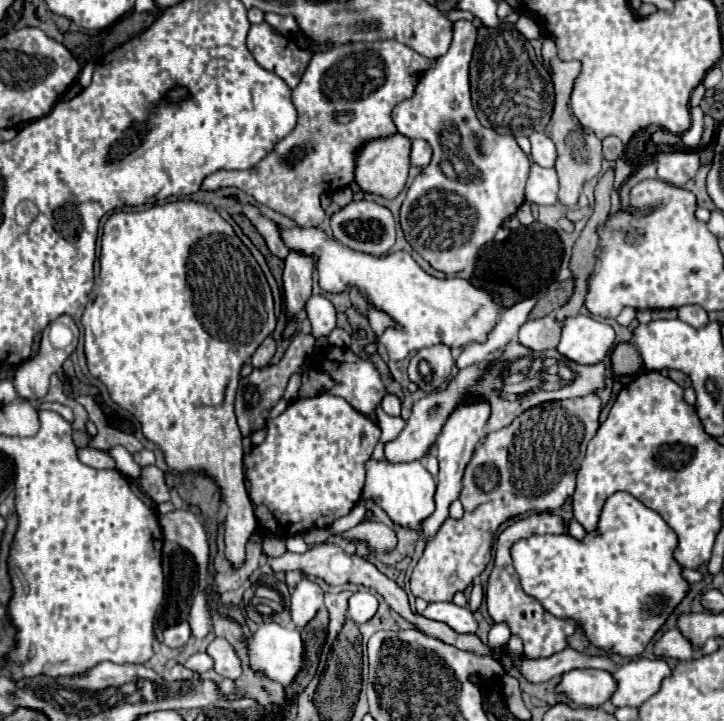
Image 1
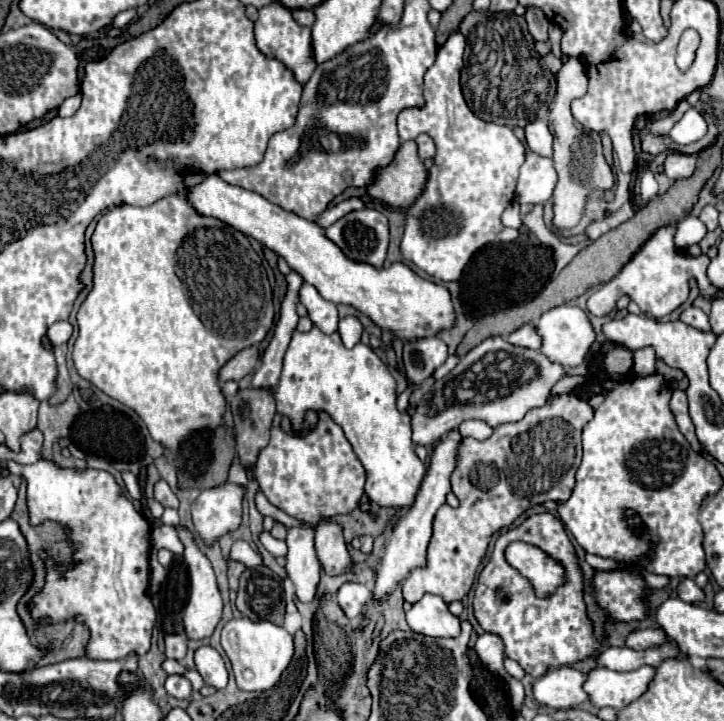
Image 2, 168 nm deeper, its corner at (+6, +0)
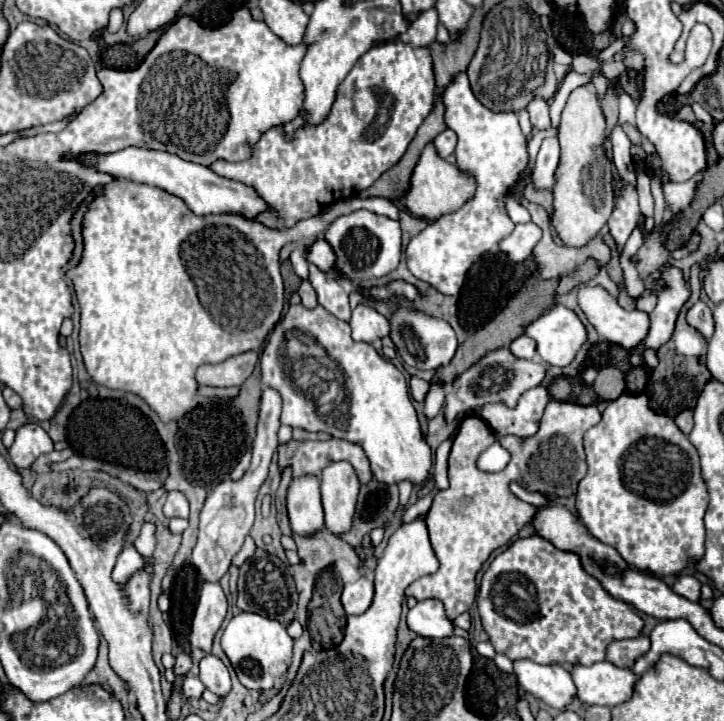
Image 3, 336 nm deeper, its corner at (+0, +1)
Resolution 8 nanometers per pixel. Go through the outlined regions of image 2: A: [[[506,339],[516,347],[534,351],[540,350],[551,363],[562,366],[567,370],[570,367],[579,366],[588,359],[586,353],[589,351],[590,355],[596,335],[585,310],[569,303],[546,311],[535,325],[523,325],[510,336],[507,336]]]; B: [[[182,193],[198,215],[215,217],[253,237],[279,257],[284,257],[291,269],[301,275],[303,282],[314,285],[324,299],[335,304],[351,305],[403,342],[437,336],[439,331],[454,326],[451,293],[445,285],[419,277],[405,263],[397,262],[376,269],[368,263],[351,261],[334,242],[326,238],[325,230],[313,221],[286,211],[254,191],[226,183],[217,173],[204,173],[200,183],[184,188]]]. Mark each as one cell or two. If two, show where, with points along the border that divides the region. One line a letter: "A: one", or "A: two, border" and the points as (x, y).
A: two, border (535, 325), (534, 329), (541, 339), (540, 349)
B: one

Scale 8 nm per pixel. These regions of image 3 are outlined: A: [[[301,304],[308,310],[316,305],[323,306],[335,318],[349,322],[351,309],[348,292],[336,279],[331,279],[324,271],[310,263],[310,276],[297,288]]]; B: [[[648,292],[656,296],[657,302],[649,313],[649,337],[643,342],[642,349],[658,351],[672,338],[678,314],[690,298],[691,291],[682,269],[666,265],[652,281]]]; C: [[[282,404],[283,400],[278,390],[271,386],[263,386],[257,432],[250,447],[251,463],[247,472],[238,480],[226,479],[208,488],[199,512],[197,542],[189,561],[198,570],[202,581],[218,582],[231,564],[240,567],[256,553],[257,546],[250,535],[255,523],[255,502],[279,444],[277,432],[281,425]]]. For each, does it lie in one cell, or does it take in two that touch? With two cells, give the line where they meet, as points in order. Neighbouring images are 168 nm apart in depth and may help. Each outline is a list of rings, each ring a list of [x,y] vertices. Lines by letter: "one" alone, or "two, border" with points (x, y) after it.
A: two, border (307, 280), (315, 291), (318, 304)
B: one
C: two, border (249, 533), (231, 558), (231, 563)

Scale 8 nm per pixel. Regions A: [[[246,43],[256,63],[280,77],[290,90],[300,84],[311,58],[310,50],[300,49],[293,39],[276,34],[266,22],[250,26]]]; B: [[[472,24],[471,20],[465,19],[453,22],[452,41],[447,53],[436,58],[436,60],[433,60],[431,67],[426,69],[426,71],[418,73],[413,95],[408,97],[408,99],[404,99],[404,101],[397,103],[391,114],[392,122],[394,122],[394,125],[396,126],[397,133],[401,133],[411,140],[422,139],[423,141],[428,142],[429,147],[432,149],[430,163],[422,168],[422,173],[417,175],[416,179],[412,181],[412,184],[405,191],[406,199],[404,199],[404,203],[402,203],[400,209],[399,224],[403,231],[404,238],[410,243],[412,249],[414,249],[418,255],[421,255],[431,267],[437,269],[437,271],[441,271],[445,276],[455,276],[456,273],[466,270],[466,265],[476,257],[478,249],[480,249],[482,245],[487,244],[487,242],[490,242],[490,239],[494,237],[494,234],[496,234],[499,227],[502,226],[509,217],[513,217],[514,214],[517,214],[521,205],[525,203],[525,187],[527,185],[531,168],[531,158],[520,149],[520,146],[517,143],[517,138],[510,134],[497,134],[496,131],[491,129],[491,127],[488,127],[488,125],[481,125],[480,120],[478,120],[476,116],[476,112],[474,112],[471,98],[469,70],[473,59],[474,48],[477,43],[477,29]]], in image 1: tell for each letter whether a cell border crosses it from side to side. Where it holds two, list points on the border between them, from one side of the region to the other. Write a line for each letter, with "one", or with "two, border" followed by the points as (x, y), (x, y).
A: one
B: one

